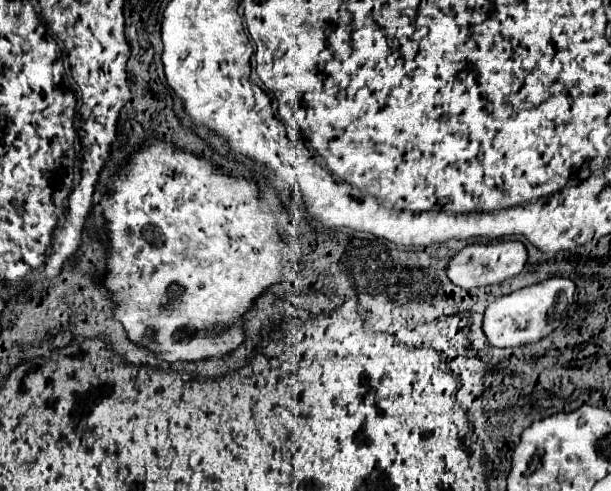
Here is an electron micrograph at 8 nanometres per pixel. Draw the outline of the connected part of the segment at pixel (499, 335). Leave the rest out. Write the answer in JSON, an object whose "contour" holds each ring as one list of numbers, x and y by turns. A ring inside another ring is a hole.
{"contour":[[547,278,533,286,515,290,487,306,483,318,483,332,489,338,489,342,497,348,515,348,539,342,563,322,569,306,573,304,575,290,575,282,567,278]]}

